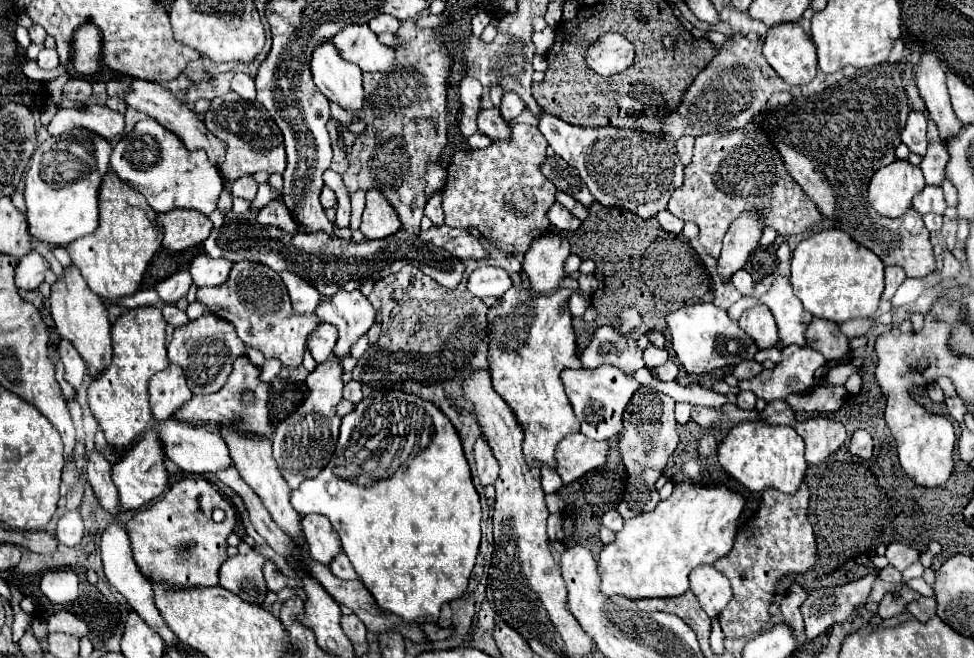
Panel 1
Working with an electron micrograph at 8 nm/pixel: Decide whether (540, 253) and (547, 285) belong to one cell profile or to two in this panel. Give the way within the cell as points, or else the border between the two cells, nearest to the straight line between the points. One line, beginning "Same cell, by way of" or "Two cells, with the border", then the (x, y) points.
Same cell, by way of (549, 269)

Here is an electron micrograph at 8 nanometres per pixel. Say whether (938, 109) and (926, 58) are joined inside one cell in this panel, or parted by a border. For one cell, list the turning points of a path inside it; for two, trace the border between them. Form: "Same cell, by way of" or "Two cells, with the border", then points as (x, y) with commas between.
Same cell, by way of (931, 84)

